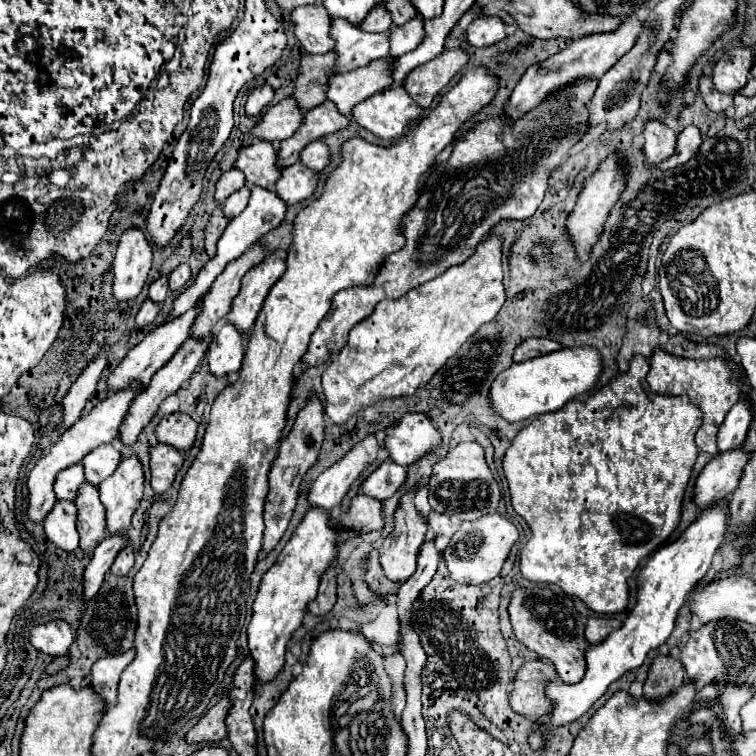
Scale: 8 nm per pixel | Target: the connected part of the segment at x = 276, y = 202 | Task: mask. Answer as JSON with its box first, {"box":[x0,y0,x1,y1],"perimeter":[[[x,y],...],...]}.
{"box":[169,186,287,318],"perimeter":[[[253,186],[253,188],[251,188],[251,198],[249,198],[247,208],[241,212],[241,216],[237,216],[237,220],[231,220],[229,226],[225,228],[225,232],[223,232],[223,236],[221,236],[221,240],[219,240],[219,244],[217,244],[217,256],[211,258],[211,260],[201,268],[201,272],[197,274],[195,282],[175,300],[169,318],[175,318],[175,316],[187,312],[187,310],[195,304],[195,300],[197,300],[199,296],[203,296],[203,294],[211,288],[211,284],[213,284],[215,278],[225,270],[225,266],[227,266],[231,260],[235,260],[237,256],[241,256],[245,250],[249,250],[261,236],[265,236],[267,232],[275,230],[275,228],[283,222],[285,214],[287,214],[287,202],[281,200],[281,198],[277,196],[277,192],[271,192],[271,190]]]}

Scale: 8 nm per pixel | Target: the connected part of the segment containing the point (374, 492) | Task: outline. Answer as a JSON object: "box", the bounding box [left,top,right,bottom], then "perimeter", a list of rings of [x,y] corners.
{"box":[361,462,407,500],"perimeter":[[[383,462],[371,476],[361,484],[363,494],[377,498],[377,500],[387,500],[391,498],[407,480],[407,470],[399,464],[393,462]]]}

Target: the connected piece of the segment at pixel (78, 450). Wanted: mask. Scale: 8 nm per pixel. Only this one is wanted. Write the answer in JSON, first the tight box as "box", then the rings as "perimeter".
{"box":[27,380,145,522],"perimeter":[[[133,380],[133,384],[129,384],[127,388],[123,388],[123,390],[119,390],[119,392],[113,392],[111,396],[103,398],[101,402],[97,402],[97,404],[93,406],[93,410],[91,410],[87,416],[79,418],[79,420],[73,424],[73,428],[67,428],[67,430],[57,438],[57,442],[55,442],[55,444],[51,446],[51,450],[37,462],[37,466],[31,470],[31,474],[29,474],[29,478],[27,478],[27,488],[29,488],[29,510],[27,510],[27,514],[29,514],[29,518],[31,518],[33,522],[45,520],[45,516],[53,510],[53,506],[55,506],[55,502],[57,502],[57,496],[55,496],[55,492],[53,492],[55,476],[57,476],[61,470],[65,470],[65,468],[69,468],[69,466],[73,466],[73,464],[83,462],[83,458],[85,458],[93,448],[97,448],[97,446],[101,446],[101,444],[111,444],[111,442],[117,438],[117,432],[119,432],[119,428],[121,428],[121,424],[123,424],[123,420],[125,420],[125,416],[127,416],[127,412],[129,412],[131,402],[133,402],[143,390],[145,390],[145,386],[143,386],[139,380]]]}

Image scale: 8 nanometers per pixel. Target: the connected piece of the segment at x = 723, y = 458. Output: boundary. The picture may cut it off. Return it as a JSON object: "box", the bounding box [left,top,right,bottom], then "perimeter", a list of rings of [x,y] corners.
{"box":[695,446,751,508],"perimeter":[[[743,446],[717,454],[695,482],[695,504],[699,508],[707,508],[715,500],[731,496],[739,484],[745,464],[749,462],[749,456],[751,454],[743,450]]]}

